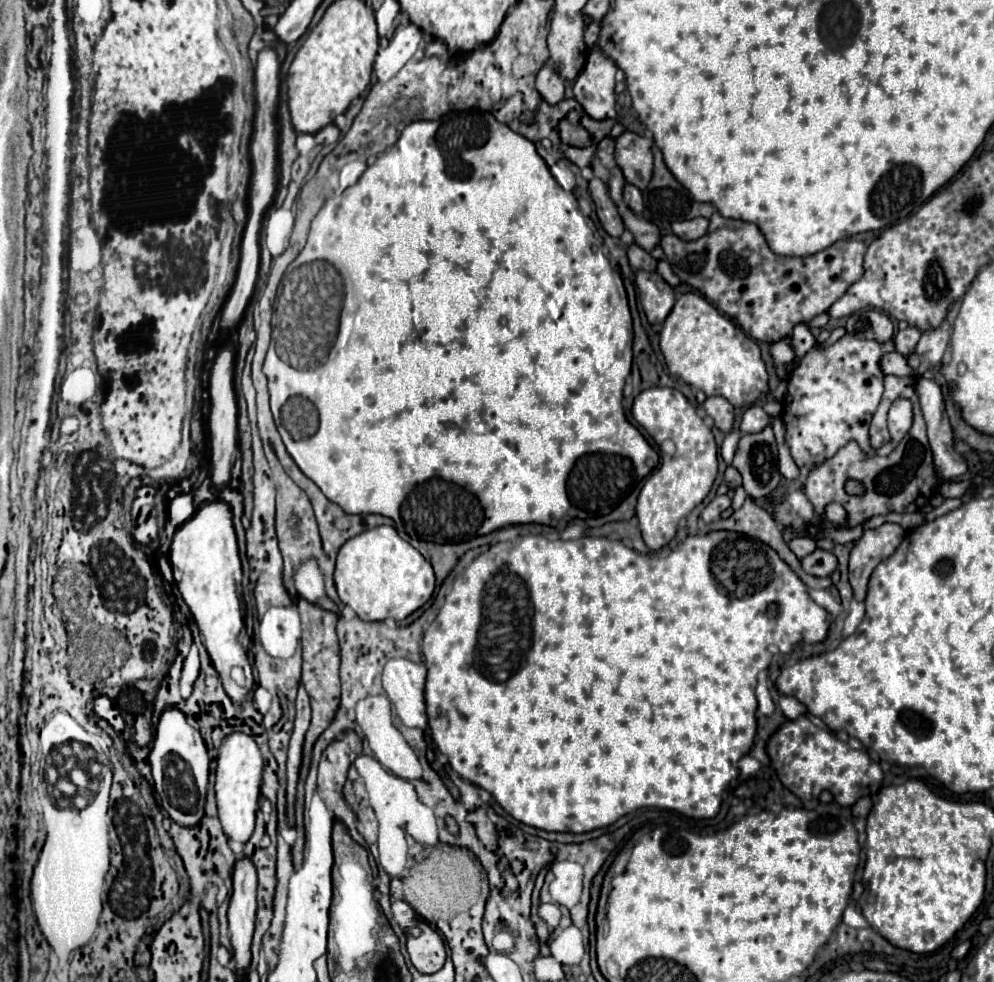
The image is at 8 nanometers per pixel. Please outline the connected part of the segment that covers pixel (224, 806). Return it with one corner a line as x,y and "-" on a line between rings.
244,733
228,735
218,751
218,769
216,769
216,803
218,803
218,819
222,823
222,831
228,837
230,849
234,853
242,853
244,845
254,833
258,799
262,789
262,771
264,759
254,737

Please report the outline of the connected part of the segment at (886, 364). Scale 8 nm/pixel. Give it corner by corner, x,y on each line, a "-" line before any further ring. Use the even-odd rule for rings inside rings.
880,359
880,367
886,375
912,375
912,367
906,359

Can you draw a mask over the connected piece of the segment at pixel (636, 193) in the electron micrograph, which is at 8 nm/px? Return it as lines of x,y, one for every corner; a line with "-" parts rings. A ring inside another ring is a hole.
626,183
626,187
624,187
624,201
626,201
626,205
628,205
636,215
640,215
640,213
644,211
642,193
640,193
640,189
636,189
634,185
628,185
628,183

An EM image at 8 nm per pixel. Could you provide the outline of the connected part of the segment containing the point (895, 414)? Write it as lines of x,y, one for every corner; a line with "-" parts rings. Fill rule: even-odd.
896,399
894,405
890,407
890,435
892,435
892,443
888,443
890,451
908,433
910,425
912,425
912,403
908,399

